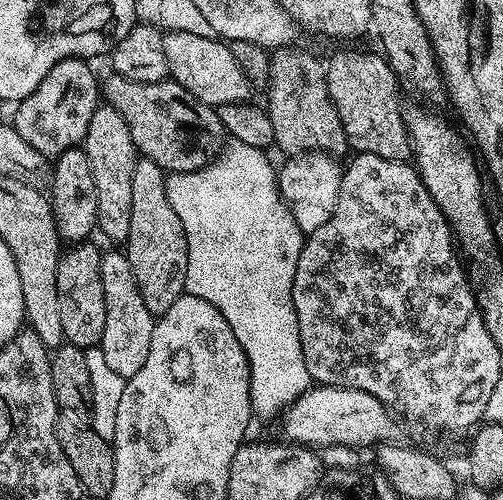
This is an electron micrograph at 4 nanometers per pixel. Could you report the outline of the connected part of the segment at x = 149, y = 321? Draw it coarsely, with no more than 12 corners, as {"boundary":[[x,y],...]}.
{"boundary":[[103,251],[110,369],[129,380],[149,357],[156,316],[126,254]]}

